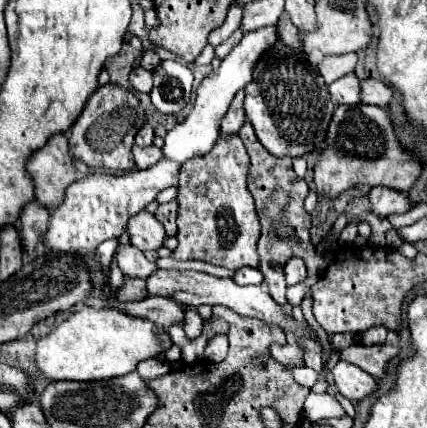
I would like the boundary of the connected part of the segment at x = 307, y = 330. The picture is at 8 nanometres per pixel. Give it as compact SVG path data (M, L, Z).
M158 269L146 279L146 283L148 283L148 293L150 295L172 297L172 299L176 299L184 305L192 305L192 307L198 307L198 305L224 305L224 307L236 311L242 317L252 317L252 319L260 319L264 323L278 325L286 333L288 341L298 341L298 339L306 337L310 341L316 341L322 347L322 341L320 341L316 329L308 323L306 325L298 323L292 317L292 313L286 307L280 307L268 295L268 291L264 291L260 285L242 287L242 285L236 285L232 279L220 279L220 277L214 277L214 275L208 275L208 273L200 273L200 271L176 271L176 269Z

